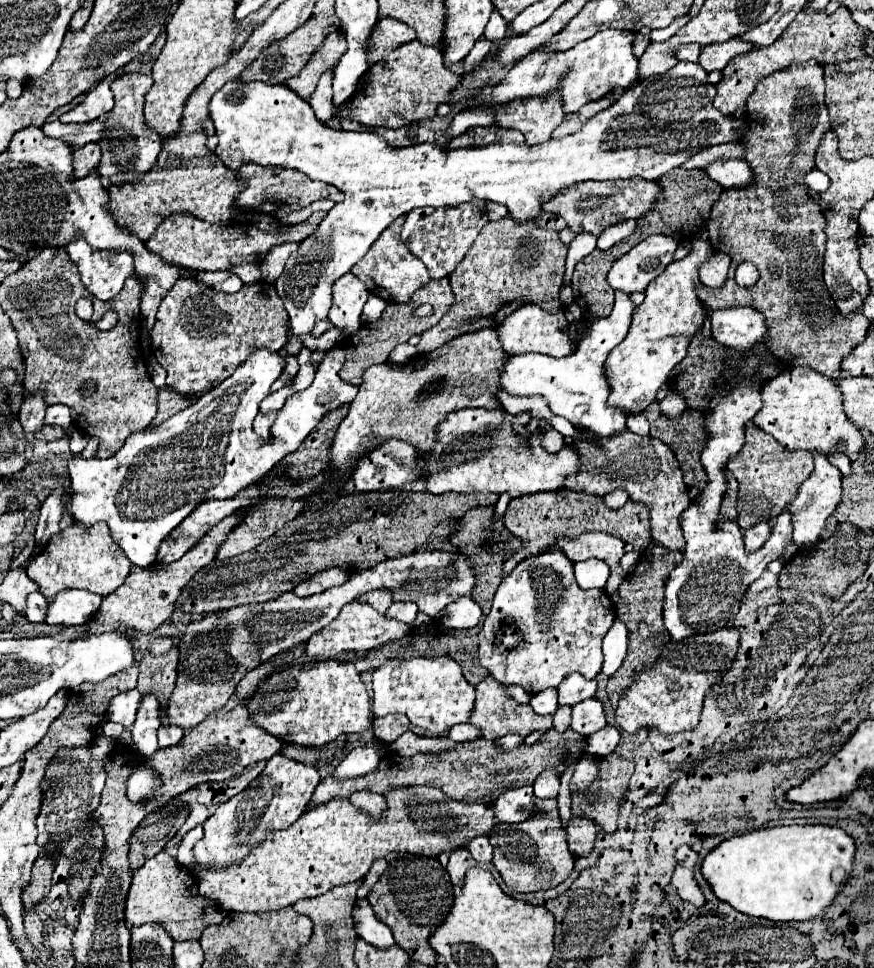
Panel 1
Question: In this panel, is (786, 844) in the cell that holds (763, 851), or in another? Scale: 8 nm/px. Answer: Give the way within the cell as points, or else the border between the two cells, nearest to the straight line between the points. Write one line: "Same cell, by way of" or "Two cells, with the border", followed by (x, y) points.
Same cell, by way of (775, 851)

